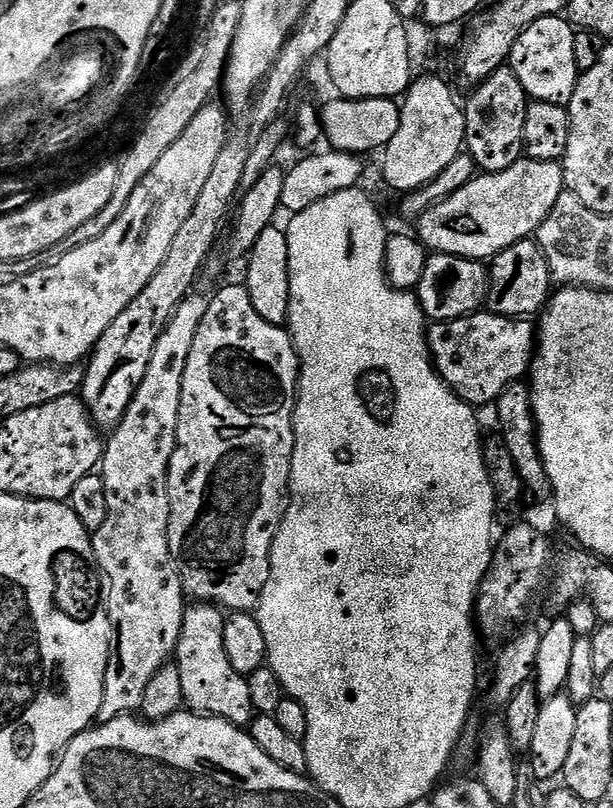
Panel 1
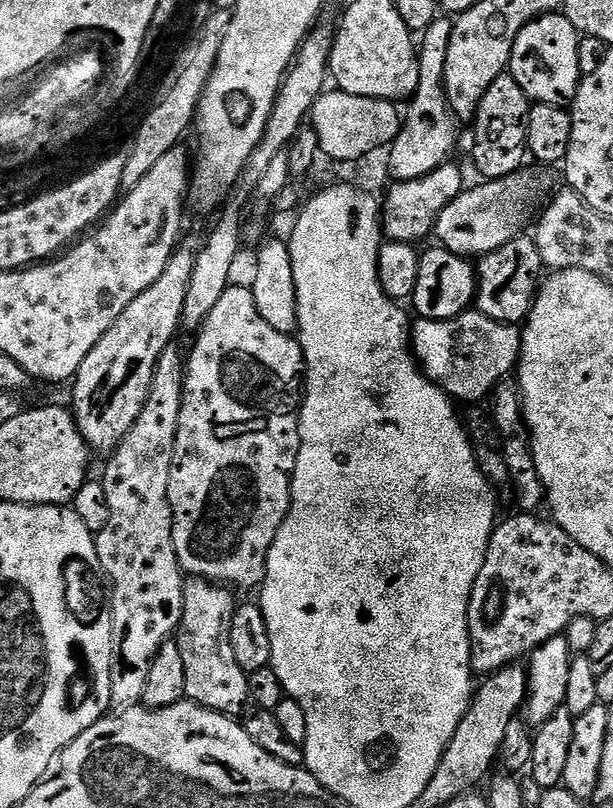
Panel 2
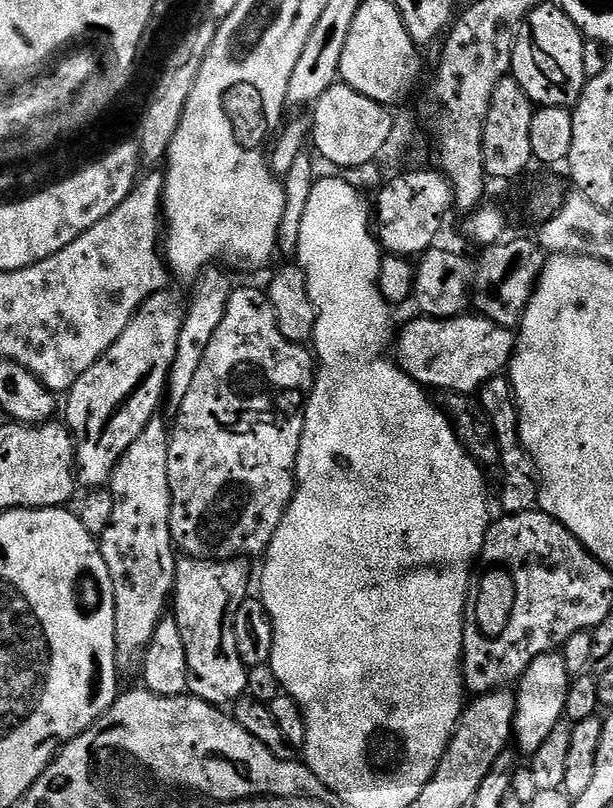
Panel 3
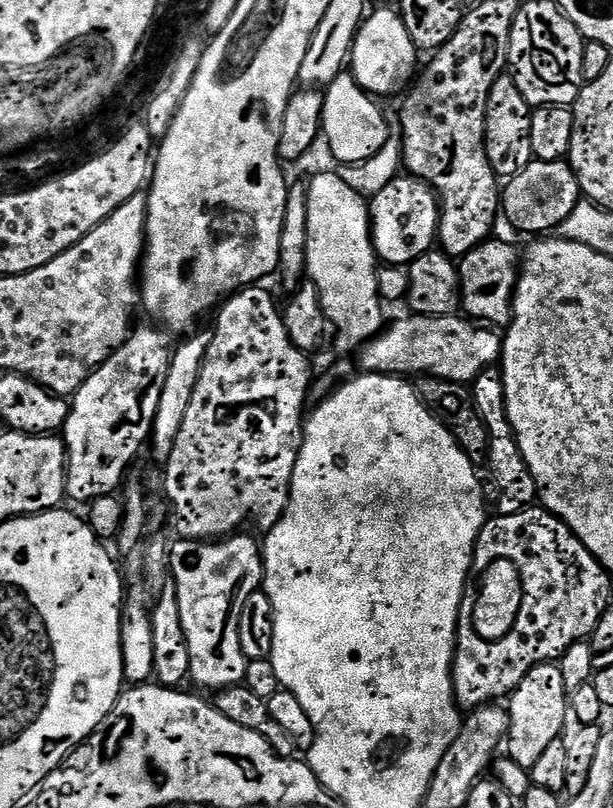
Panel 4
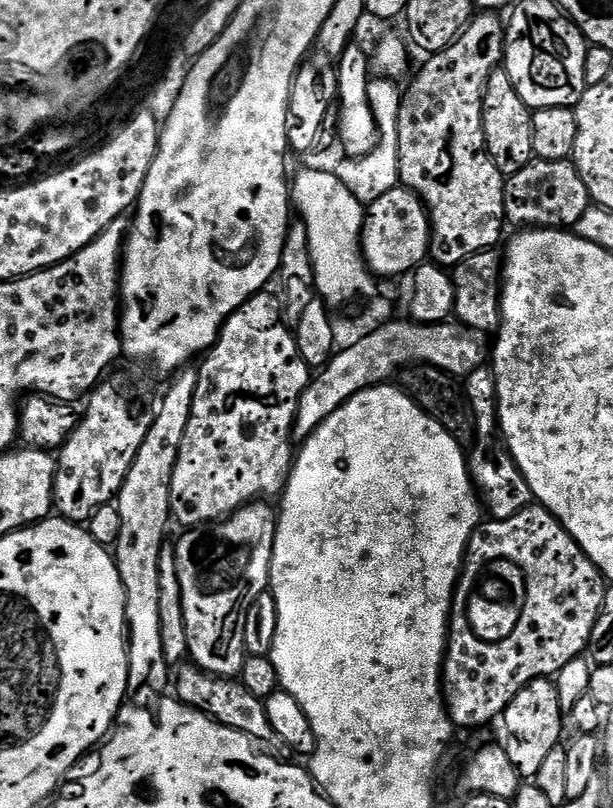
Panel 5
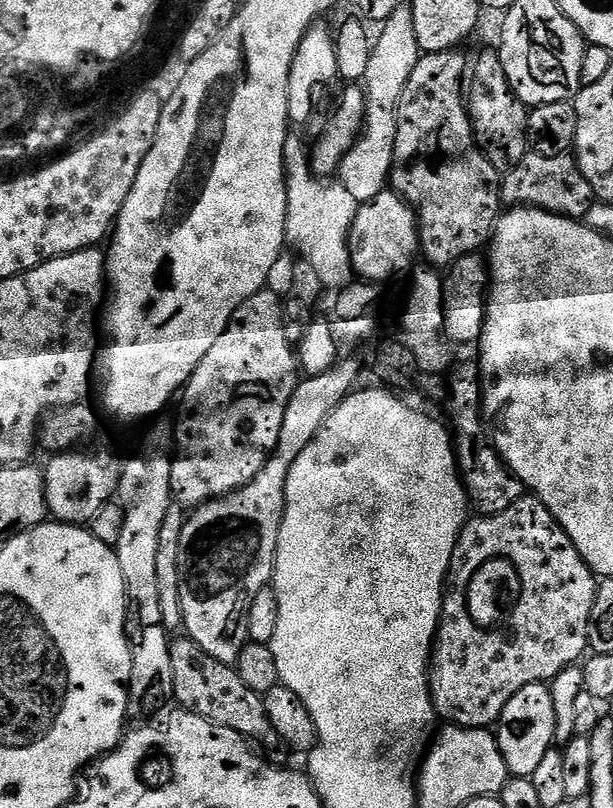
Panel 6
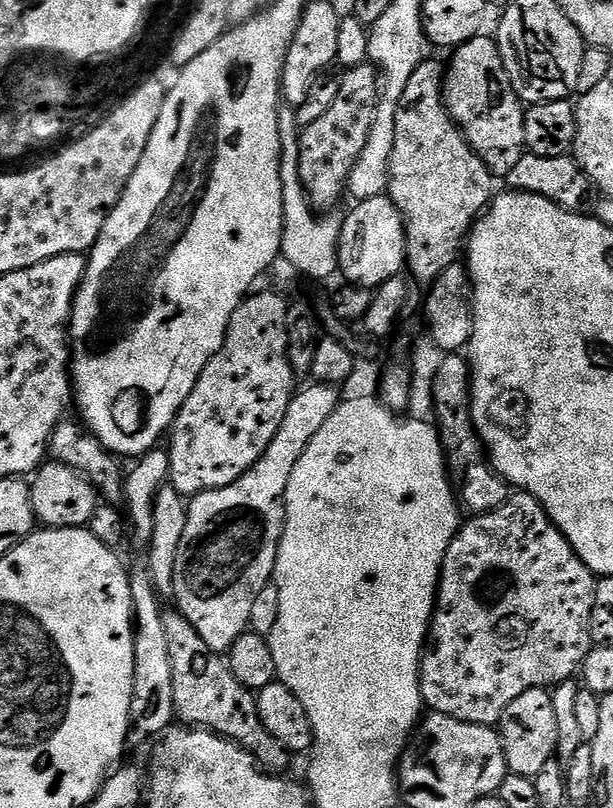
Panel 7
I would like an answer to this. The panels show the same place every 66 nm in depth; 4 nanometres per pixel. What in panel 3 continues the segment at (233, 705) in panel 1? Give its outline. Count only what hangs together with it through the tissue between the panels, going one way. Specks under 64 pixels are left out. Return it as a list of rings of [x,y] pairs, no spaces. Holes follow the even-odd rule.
[[[181,555],[176,562],[176,590],[174,593],[174,615],[178,630],[182,630],[182,642],[186,642],[188,663],[188,692],[207,704],[217,706],[235,705],[248,691],[248,669],[242,658],[238,658],[238,646],[234,643],[234,618],[238,606],[249,599],[248,568],[243,559],[195,560],[193,556]]]

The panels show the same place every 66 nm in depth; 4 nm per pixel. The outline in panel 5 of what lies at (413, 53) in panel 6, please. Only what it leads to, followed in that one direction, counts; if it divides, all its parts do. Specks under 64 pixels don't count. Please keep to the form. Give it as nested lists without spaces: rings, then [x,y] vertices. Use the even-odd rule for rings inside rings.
[[[372,78],[368,82],[368,98],[374,122],[377,123],[377,145],[365,156],[344,158],[334,168],[334,173],[354,197],[364,206],[370,205],[376,198],[400,184],[398,170],[398,110],[400,109],[401,89],[395,79]]]

